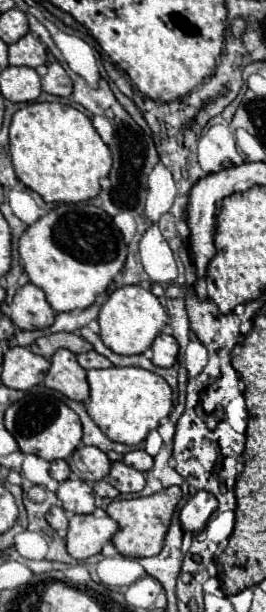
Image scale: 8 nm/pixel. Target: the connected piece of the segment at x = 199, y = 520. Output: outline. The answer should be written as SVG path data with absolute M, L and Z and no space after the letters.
M199 490L195 492L189 502L181 510L181 528L193 534L201 532L209 520L209 516L217 510L217 500L211 492Z

